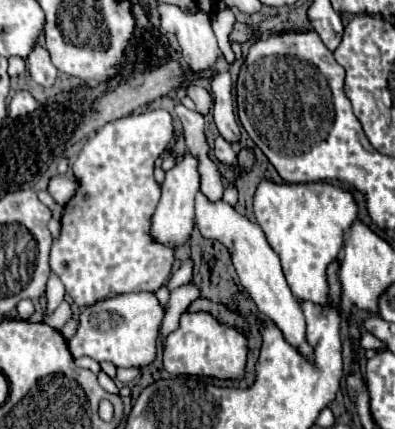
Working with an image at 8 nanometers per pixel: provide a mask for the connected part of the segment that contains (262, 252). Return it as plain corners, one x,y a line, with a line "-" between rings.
202,193
196,195
196,225
198,225
198,229
200,229
200,233
204,237
218,239
218,241
222,241
228,247
228,251
232,255
232,263
234,263
236,273
240,277
240,283
252,295
252,299
258,305
260,313
266,319
270,319
282,331
284,339
300,355
304,355
310,363
314,363
314,347
306,339
306,319
304,319
300,301
294,299
294,295
290,293
290,287
288,287
284,271
282,271
280,257
270,247
270,243
268,243
264,231
260,229
260,225
250,223
246,217
238,215
224,201
210,203

